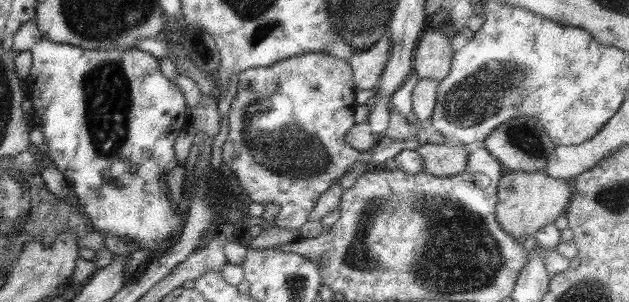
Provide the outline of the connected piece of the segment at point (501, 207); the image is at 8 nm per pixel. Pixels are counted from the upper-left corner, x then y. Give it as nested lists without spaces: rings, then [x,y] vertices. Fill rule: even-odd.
[[[543,170],[532,172],[508,171],[503,173],[497,183],[497,202],[493,211],[496,223],[504,233],[522,244],[529,235],[533,235],[536,230],[544,227],[544,225],[553,223],[554,219],[563,213],[570,199],[570,193],[572,193],[572,190],[569,181],[550,179]]]

